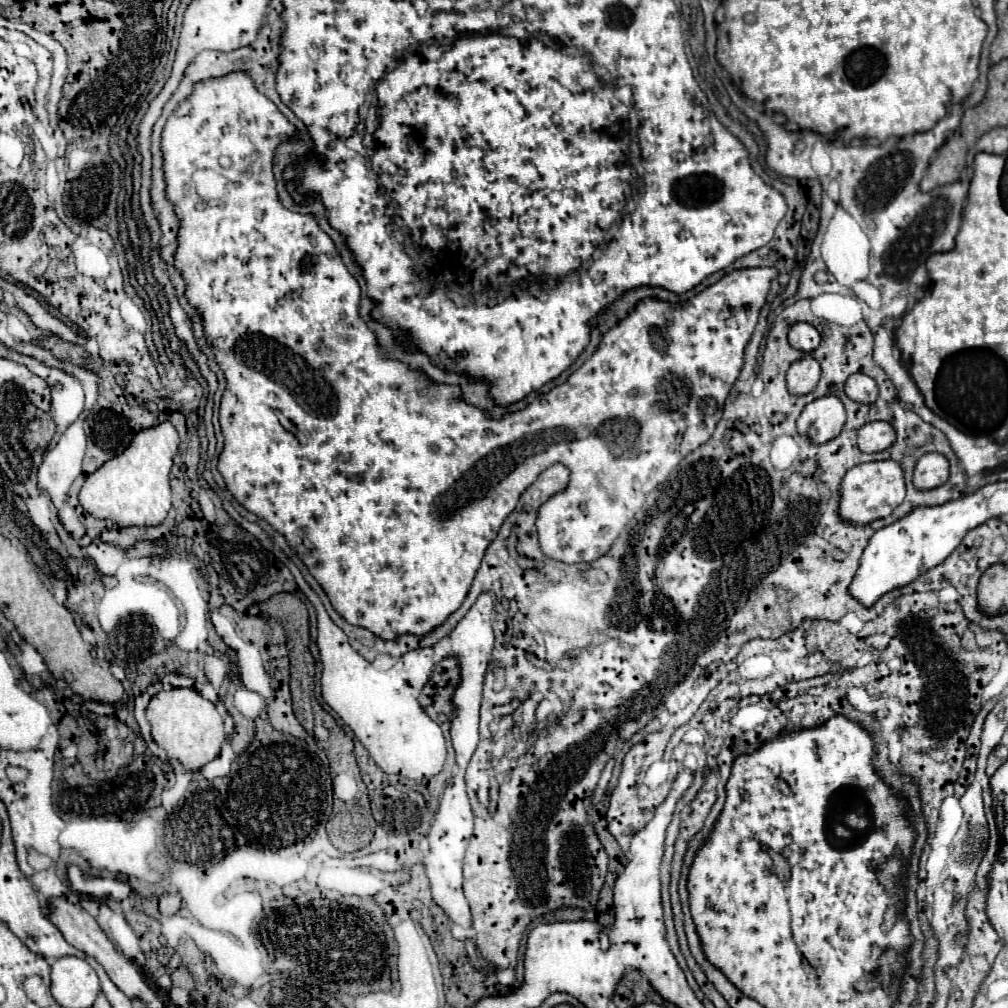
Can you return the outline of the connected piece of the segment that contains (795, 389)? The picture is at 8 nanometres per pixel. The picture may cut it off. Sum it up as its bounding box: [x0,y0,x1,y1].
[787,356,821,396]

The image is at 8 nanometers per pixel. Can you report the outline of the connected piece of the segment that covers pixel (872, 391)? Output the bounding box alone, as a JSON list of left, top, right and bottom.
[845,374,879,404]

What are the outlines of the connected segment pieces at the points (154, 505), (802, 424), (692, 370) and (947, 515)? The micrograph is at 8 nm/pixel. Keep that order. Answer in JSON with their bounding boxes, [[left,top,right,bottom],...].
[[79,422,179,528],[797,396,845,444],[161,72,779,640],[849,486,987,608]]

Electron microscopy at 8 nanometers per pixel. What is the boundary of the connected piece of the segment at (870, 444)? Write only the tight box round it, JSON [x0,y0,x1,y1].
[859,422,895,452]

